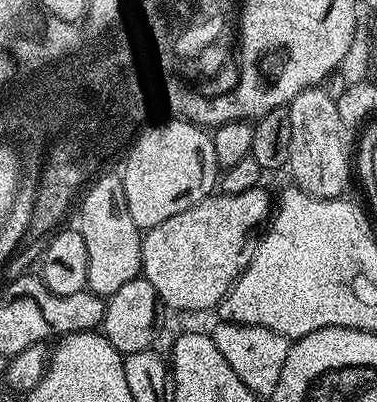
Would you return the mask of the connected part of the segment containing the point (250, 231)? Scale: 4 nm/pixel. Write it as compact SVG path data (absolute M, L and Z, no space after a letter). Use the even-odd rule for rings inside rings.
M257 186L245 189L245 193L212 193L185 213L177 213L177 217L169 217L169 221L161 221L161 225L146 228L141 249L141 275L156 289L159 302L164 308L172 307L175 311L218 308L241 272L249 265L261 232L273 214L272 196L270 199L263 190L262 186Z

